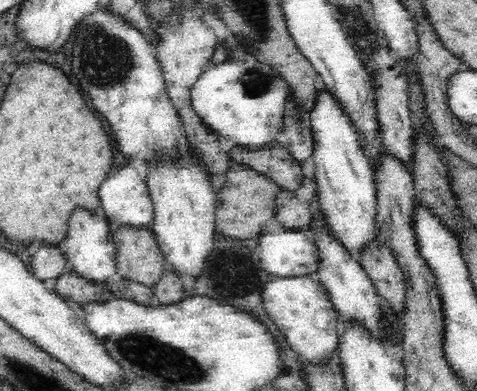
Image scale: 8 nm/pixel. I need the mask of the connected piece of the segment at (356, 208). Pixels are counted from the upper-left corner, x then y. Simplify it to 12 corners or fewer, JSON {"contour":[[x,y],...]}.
{"contour":[[337,99],[308,114],[314,182],[353,256],[375,240],[376,180]]}

